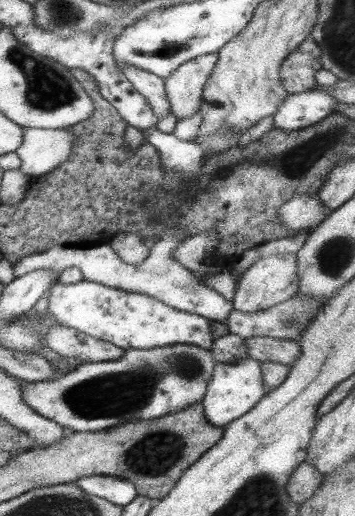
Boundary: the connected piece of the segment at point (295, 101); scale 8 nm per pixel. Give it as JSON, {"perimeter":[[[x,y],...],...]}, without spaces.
{"perimeter":[[[321,68],[314,78],[316,88],[311,91],[286,94],[279,109],[271,115],[275,128],[285,131],[301,129],[321,121],[333,111],[336,99],[326,89],[337,83],[337,77]]]}

